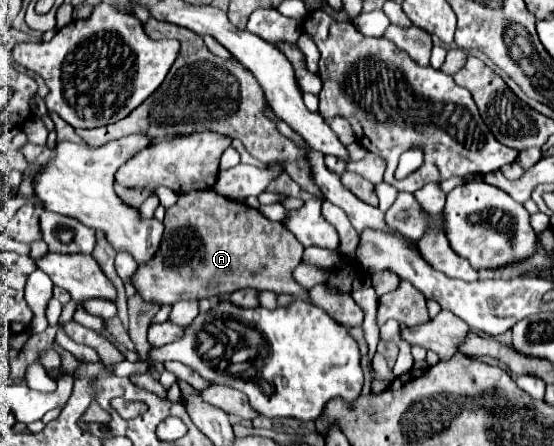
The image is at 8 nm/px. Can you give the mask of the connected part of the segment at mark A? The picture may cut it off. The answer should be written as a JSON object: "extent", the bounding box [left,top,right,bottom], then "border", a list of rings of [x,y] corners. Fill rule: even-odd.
{"extent":[131,189,309,305],"border":[[[199,189],[181,193],[179,201],[165,211],[165,231],[159,251],[147,263],[141,263],[131,277],[131,285],[145,301],[159,305],[171,305],[179,299],[213,299],[223,293],[233,293],[237,289],[257,289],[273,291],[277,295],[293,295],[295,299],[309,303],[309,291],[293,279],[293,269],[301,263],[303,245],[295,235],[281,223],[263,217],[257,209],[227,199],[213,189]]]}

